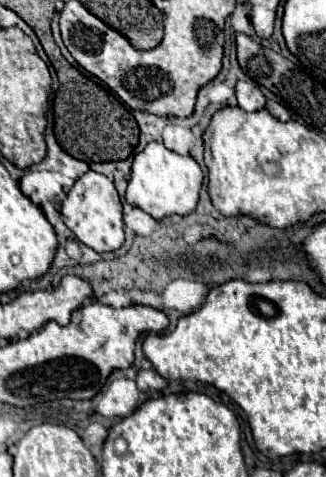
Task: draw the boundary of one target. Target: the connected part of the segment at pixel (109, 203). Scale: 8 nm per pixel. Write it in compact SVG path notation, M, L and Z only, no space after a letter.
M88 171L86 175L82 175L74 187L70 189L70 193L66 195L66 199L62 201L62 219L66 223L66 227L90 249L104 253L104 251L116 251L122 247L126 235L124 235L124 221L122 221L122 203L120 203L120 195L114 187L114 181L108 179L102 173L96 171Z

